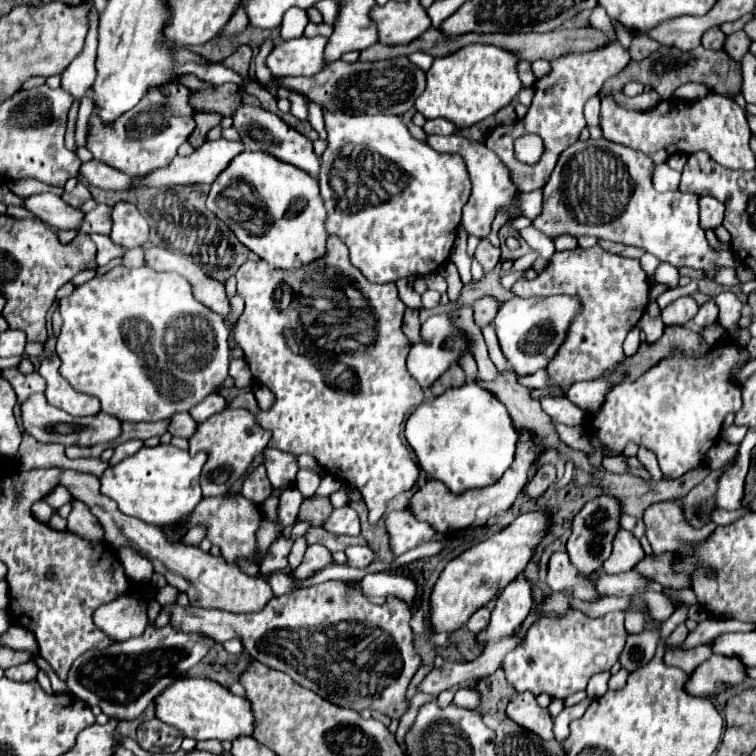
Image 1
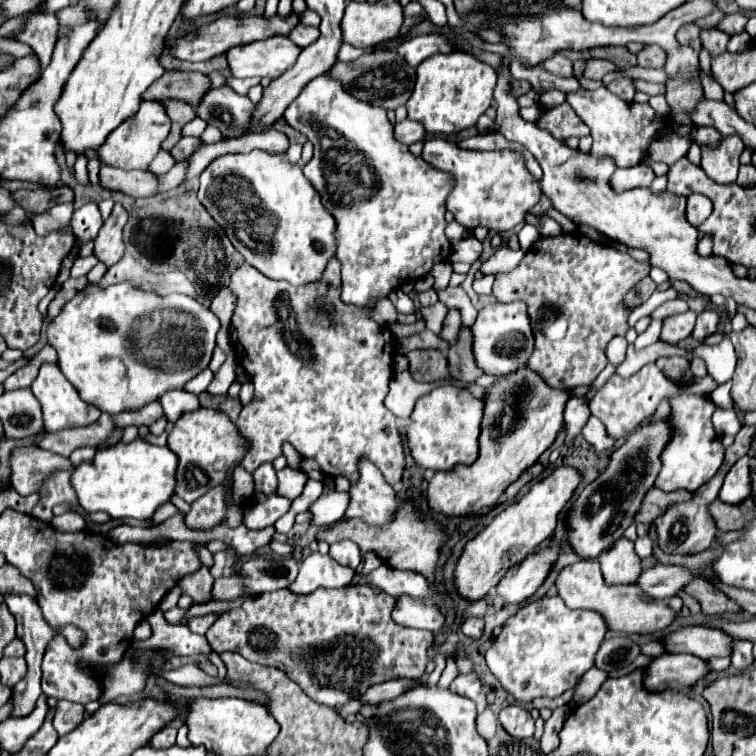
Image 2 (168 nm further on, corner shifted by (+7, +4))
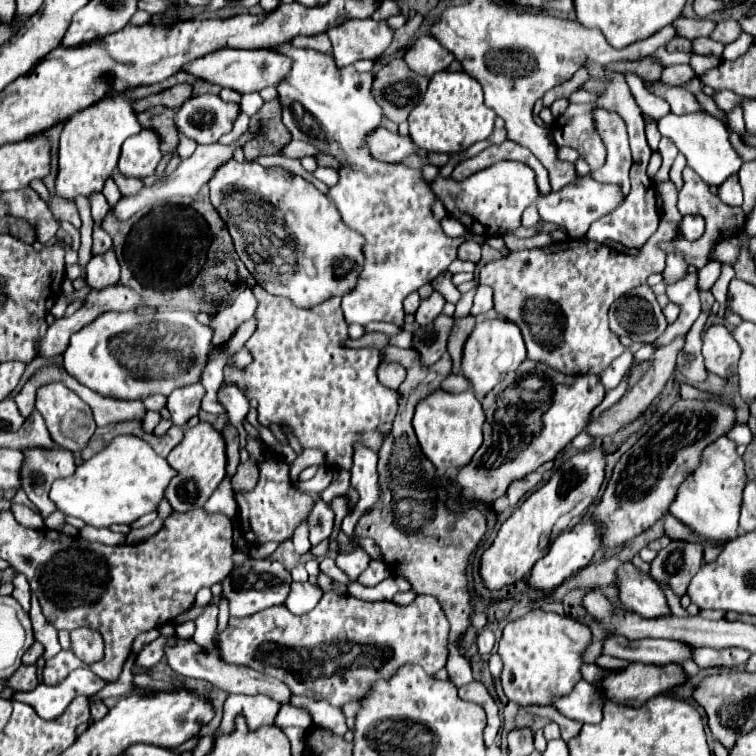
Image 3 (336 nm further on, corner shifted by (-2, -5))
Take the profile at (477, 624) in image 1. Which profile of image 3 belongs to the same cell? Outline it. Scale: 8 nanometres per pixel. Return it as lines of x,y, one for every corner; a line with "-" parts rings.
482,630
482,632
478,634
476,644
478,644
478,652
480,652
480,656
490,654
492,648
494,648
494,632
492,632
492,630

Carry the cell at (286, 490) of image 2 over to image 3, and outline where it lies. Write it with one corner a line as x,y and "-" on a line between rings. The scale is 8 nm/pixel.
322,466
318,468
316,476
310,482
298,482
296,487
301,491
310,492
312,496
318,496
330,484
330,480
332,480
332,468

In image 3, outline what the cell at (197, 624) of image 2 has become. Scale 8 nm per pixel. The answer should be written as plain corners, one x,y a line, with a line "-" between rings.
246,560
240,566
234,566
230,570
230,576
222,580
222,594
230,596
230,616
244,618
258,610
282,604
290,592
290,572
280,564
272,560

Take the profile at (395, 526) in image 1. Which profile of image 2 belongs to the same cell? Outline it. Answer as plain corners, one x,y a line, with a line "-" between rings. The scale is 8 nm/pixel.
365,459
359,463
359,473
359,483
351,485
349,491
351,503
345,511
345,517
357,517
375,527
389,525
399,507
395,489
383,479
381,471

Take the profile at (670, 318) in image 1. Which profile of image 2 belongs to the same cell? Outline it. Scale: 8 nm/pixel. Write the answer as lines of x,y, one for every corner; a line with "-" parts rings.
687,311
687,313
681,313
681,315
669,315
669,319
663,321
661,341
667,341
667,343
683,341
693,331
695,317
697,315
693,311

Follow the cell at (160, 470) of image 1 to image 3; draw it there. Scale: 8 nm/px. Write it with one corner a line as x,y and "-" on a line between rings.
116,436
96,456
82,462
70,478
56,480
50,490
50,500
58,512
80,518
90,526
132,524
136,518
156,512
174,476
176,470
172,470
144,440
136,436

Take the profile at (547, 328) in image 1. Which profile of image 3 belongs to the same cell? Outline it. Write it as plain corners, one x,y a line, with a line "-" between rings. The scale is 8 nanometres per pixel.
500,318
486,320
470,332
464,344
462,376
470,382
476,398
482,400
500,380
504,380
508,372
516,370
518,364
522,364
522,360
526,360
526,346
518,326
512,324
510,320
500,320

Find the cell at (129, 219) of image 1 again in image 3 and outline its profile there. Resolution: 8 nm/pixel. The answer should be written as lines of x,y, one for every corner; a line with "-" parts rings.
114,250
92,256
92,260
86,266
86,284
92,290
102,290
102,288
114,286
118,282
118,278
120,278
120,264
116,260

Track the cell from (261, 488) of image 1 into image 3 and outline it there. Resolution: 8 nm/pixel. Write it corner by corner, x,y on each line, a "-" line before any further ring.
248,460
248,462
238,464
236,474
232,476
232,488
236,492
238,490
252,490
256,480
258,480
258,466
254,464
254,460

